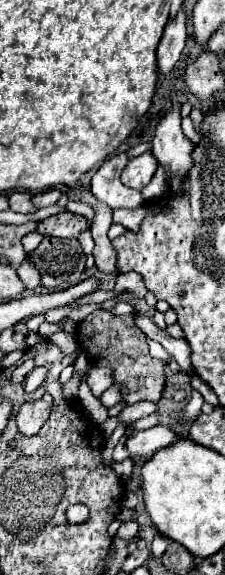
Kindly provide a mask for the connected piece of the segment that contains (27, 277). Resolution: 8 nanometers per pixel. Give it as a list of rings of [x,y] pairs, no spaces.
[[[22,262],[16,272],[18,272],[22,284],[24,284],[28,290],[34,290],[34,288],[40,284],[40,274],[38,274],[38,270],[32,268],[28,262]]]

